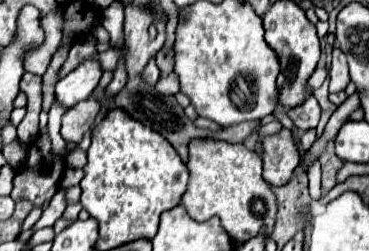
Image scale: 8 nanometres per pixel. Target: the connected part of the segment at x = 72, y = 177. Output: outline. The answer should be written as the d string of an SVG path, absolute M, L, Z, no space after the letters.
M68 168L64 172L60 180L60 184L63 188L68 188L73 185L79 185L83 177L84 177L83 169Z

